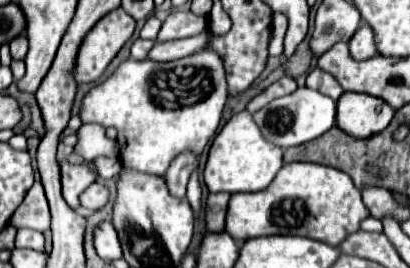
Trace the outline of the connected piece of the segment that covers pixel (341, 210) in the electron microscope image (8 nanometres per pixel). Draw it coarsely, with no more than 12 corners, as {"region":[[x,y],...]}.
{"region":[[290,162],[230,196],[240,244],[294,234],[338,246],[368,208],[346,172]]}

